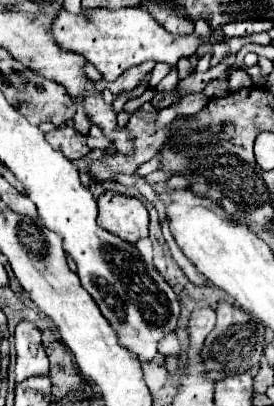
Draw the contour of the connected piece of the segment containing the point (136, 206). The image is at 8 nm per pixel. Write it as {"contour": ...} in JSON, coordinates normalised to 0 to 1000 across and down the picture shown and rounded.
{"contour":[[[383,473],[361,483],[361,537],[354,552],[434,581],[456,596],[493,601],[507,586],[536,581],[544,527],[536,512],[478,483]]]}

